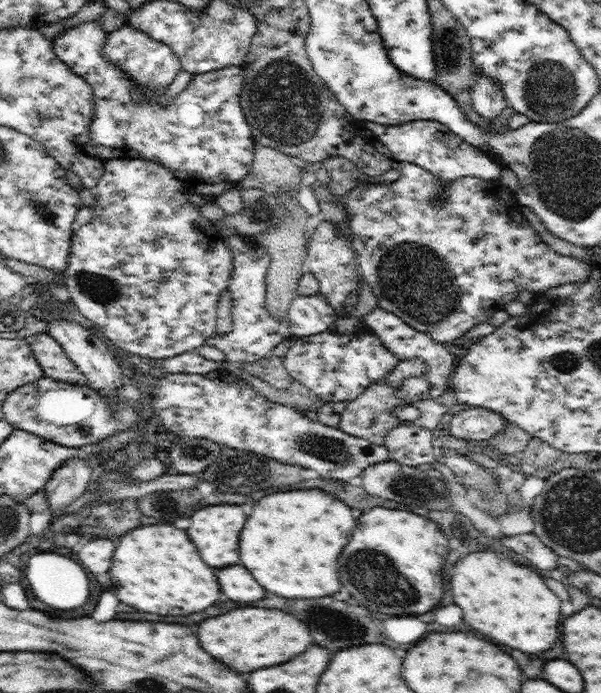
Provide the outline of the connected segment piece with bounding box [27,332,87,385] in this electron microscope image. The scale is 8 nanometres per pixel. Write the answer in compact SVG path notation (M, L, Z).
M37 333L27 339L44 375L78 385L87 382L86 377L68 358L65 350L48 333Z

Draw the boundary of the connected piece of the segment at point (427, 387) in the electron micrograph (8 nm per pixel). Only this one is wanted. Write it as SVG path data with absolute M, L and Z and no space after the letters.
M375 307L365 316L365 322L376 336L393 352L399 361L408 359L422 359L426 361L426 373L422 376L409 376L403 383L397 395L408 401L433 399L450 388L450 377L454 374L454 358L444 343L434 340L429 334L412 328L406 321L398 318L393 312Z

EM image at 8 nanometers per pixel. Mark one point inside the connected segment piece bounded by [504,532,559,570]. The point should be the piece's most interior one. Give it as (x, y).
(528, 545)

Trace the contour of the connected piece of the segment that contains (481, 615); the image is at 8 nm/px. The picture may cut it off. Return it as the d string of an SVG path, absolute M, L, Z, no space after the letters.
M470 552L462 560L456 562L456 574L450 582L454 604L462 608L464 620L484 636L488 636L492 642L506 644L510 648L518 648L522 652L544 652L552 648L554 640L558 638L558 620L560 620L560 600L556 594L544 584L542 576L532 572L526 566L520 566L512 558L506 558L498 552Z

